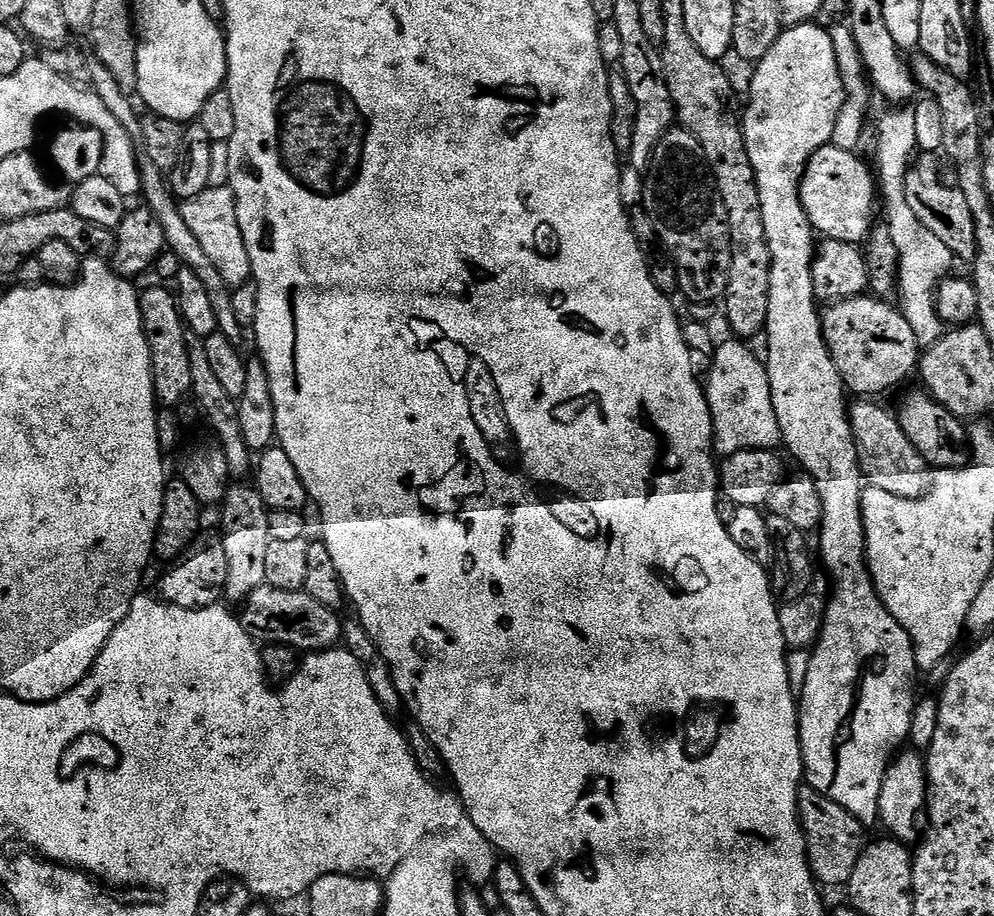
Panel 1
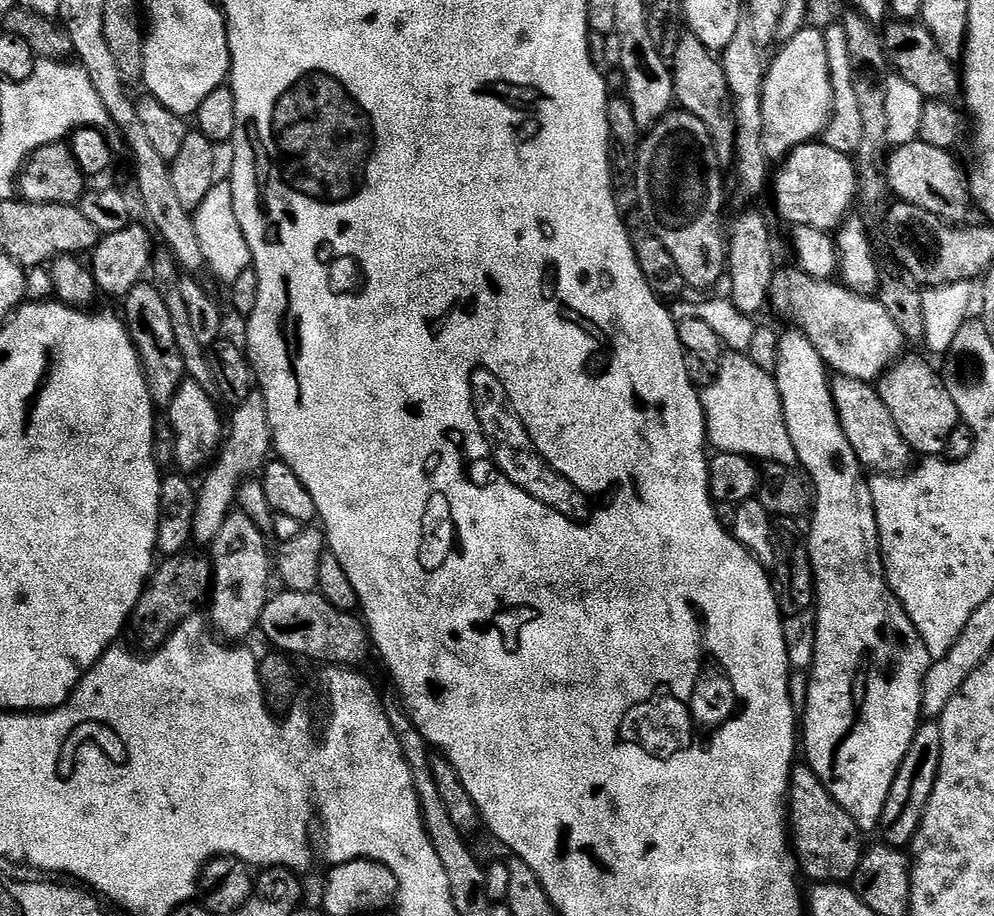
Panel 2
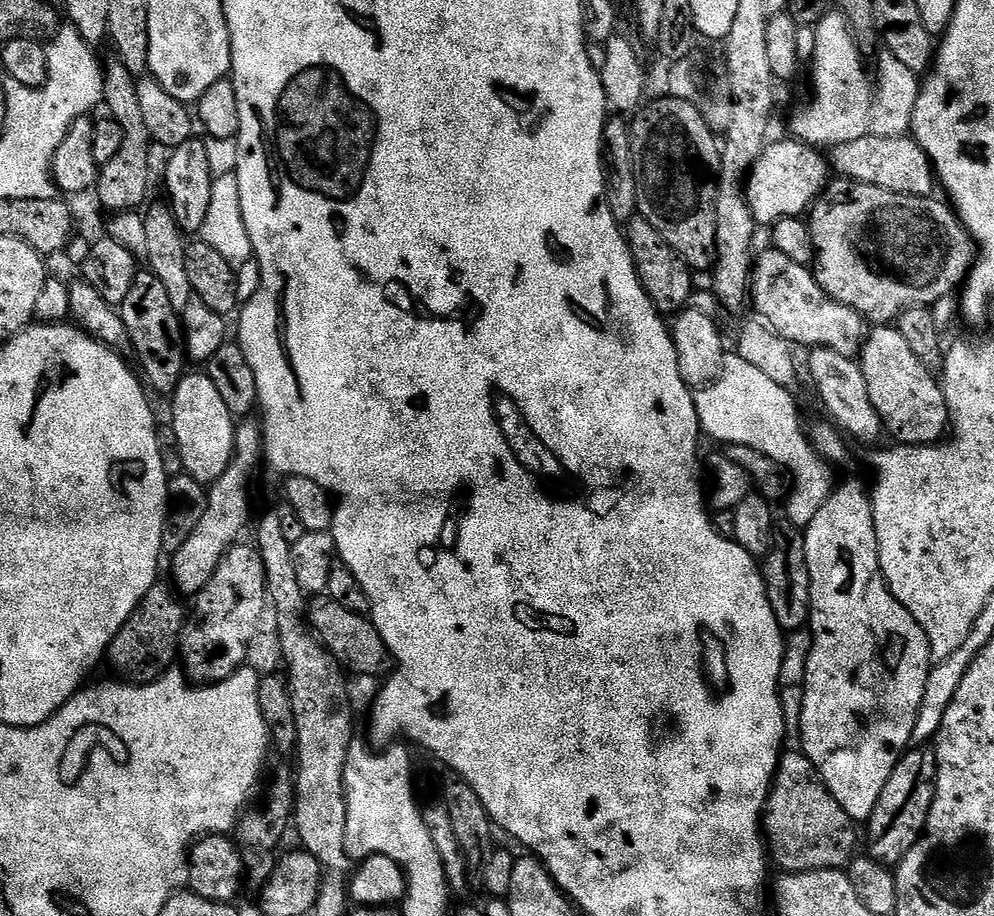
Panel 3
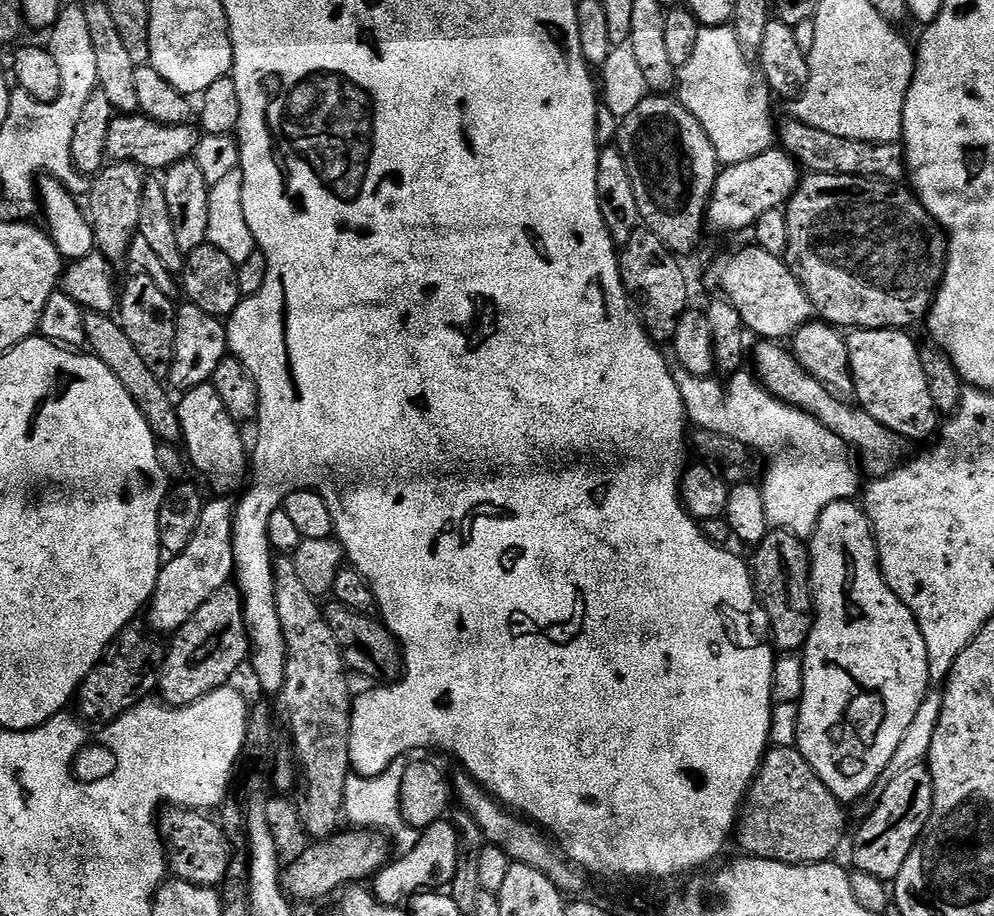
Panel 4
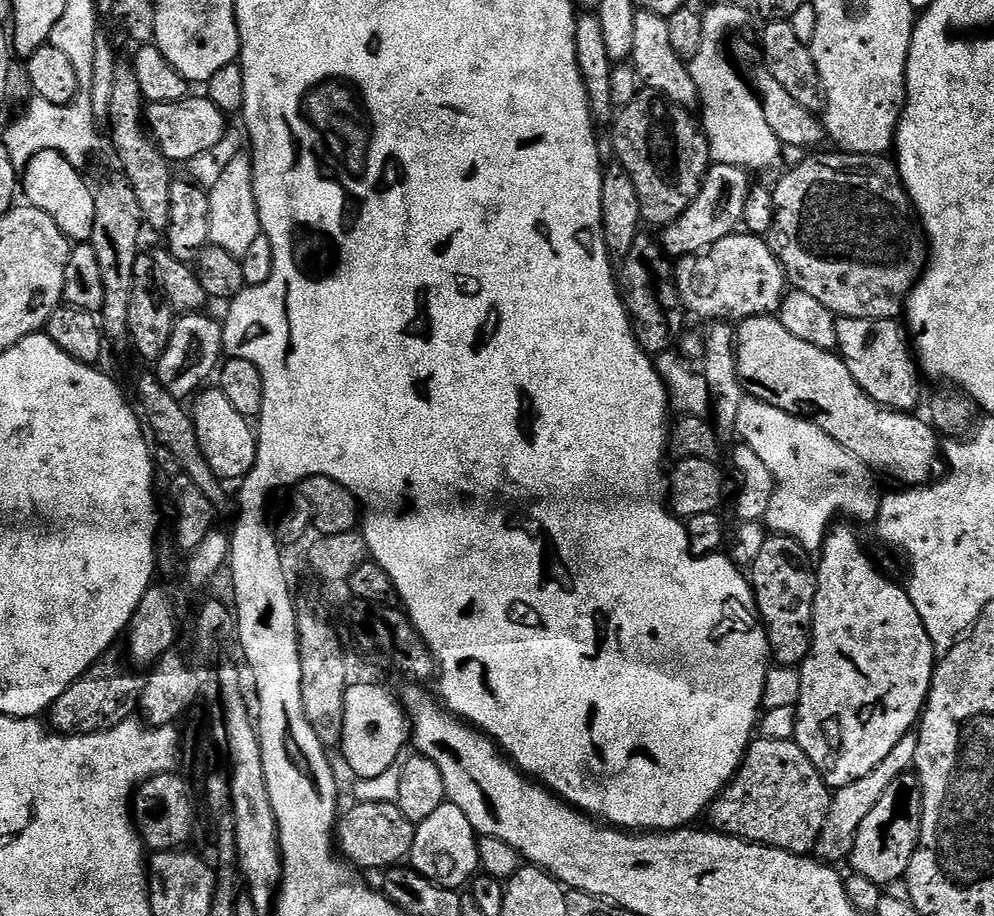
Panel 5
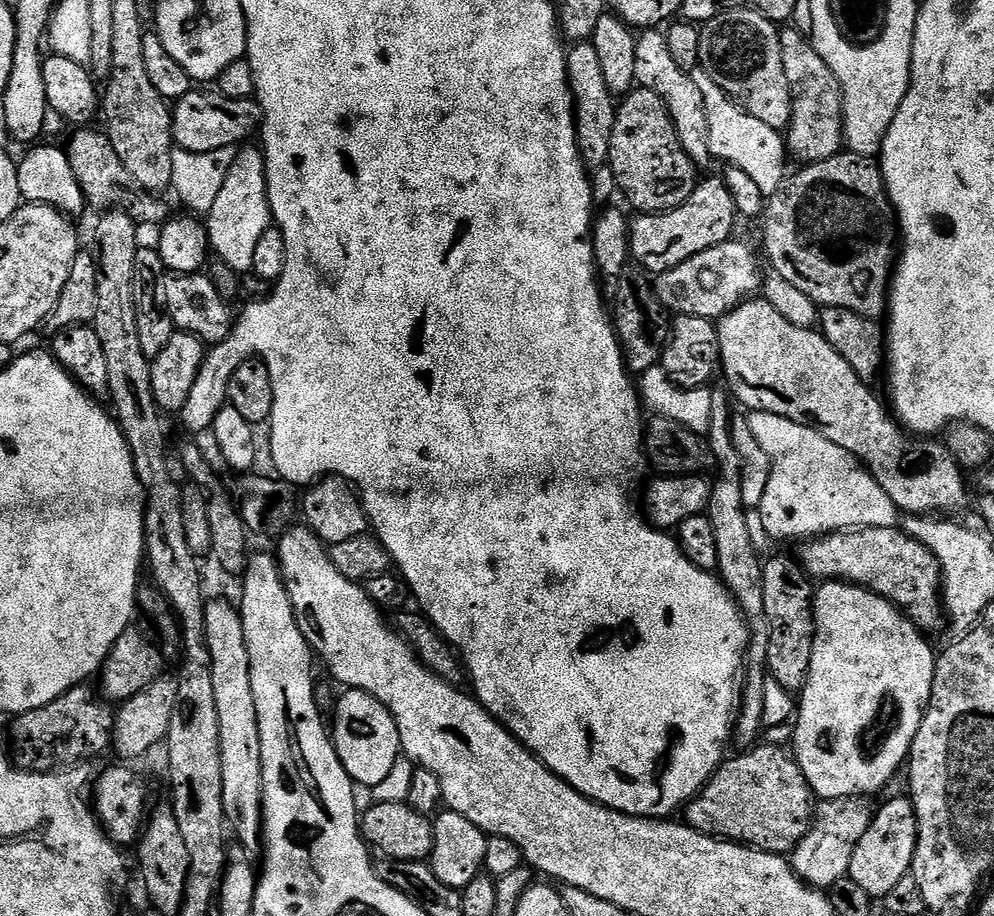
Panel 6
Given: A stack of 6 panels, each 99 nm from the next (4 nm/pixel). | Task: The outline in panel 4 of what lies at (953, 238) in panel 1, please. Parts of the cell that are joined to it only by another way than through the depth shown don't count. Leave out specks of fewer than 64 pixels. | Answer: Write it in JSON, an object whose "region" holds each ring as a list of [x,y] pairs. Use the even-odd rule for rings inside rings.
{"region":[[[788,118],[784,125],[779,125],[778,144],[801,169],[807,170],[809,173],[874,176],[893,182],[903,181],[906,176],[904,146],[900,142],[871,144],[854,138],[838,138],[834,134],[826,134],[826,130],[811,128],[802,120]]]}

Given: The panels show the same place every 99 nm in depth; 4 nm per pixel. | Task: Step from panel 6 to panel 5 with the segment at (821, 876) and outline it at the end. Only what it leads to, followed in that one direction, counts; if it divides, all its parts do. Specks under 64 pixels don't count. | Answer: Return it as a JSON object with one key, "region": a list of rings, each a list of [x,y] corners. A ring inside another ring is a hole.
{"region":[[[918,735],[903,736],[898,742],[898,746],[894,746],[894,750],[890,750],[890,754],[886,754],[886,758],[882,758],[882,762],[878,762],[878,766],[874,766],[874,770],[870,770],[870,774],[866,774],[866,778],[858,778],[858,782],[850,782],[846,786],[835,789],[830,814],[826,818],[826,826],[814,849],[815,855],[821,861],[836,866],[839,865],[839,860],[847,861],[851,857],[854,842],[858,838],[858,826],[862,826],[866,814],[870,814],[870,810],[874,810],[874,806],[878,806],[878,802],[882,798],[882,794],[886,794],[887,788],[915,765],[917,754]]]}

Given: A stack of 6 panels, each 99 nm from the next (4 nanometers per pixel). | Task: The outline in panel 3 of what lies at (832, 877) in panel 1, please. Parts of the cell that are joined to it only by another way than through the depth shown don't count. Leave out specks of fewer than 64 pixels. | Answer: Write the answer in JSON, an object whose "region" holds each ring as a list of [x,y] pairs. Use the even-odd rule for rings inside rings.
{"region":[[[785,751],[772,780],[772,791],[764,805],[762,832],[770,853],[770,860],[784,874],[844,870],[857,855],[857,825],[838,806],[834,794],[824,785],[824,779],[803,751]]]}

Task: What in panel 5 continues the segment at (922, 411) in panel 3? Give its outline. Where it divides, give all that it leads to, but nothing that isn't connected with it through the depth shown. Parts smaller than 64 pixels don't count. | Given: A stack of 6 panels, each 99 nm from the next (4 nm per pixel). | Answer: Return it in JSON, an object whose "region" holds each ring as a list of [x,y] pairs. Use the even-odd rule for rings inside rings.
{"region":[[[839,317],[836,321],[838,342],[836,348],[846,370],[850,370],[854,382],[870,399],[894,412],[917,411],[920,404],[920,380],[917,361],[910,347],[909,337],[896,320],[871,320],[870,318]]]}

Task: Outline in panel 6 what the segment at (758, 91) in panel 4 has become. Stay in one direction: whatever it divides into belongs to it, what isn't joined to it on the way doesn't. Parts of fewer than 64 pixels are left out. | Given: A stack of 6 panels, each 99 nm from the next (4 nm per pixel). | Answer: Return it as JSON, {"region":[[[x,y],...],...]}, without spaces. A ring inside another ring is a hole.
{"region":[[[697,66],[690,75],[706,103],[707,122],[710,125],[710,150],[713,159],[724,160],[726,161],[724,163],[744,170],[766,198],[773,196],[784,183],[788,172],[785,137],[777,129],[759,121],[758,118],[754,118],[741,108],[706,74],[704,68]]]}

